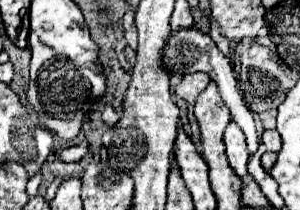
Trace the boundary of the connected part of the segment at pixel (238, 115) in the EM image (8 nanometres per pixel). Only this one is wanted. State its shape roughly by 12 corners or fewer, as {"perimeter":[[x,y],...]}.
{"perimeter":[[208,31],[170,33],[170,75],[202,71],[218,83],[248,151],[258,149],[254,119],[238,91],[228,57]]}

